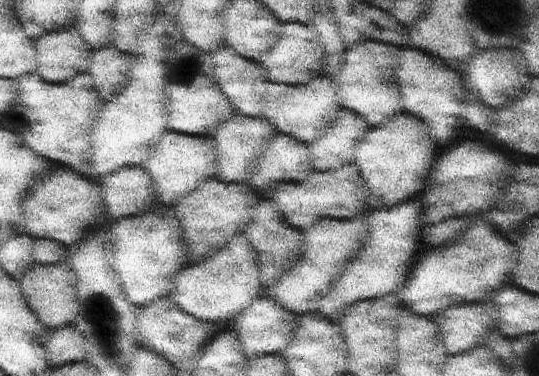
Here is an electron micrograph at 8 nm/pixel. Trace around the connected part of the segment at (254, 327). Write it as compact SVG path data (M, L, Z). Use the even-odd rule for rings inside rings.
M269 297L255 298L255 302L251 302L251 306L247 306L247 310L243 310L243 314L239 314L239 318L234 318L234 323L229 324L229 331L239 336L241 347L247 356L254 355L273 355L281 354L281 350L285 350L285 334L293 334L297 330L297 316L299 314L288 310L279 304L277 300Z

